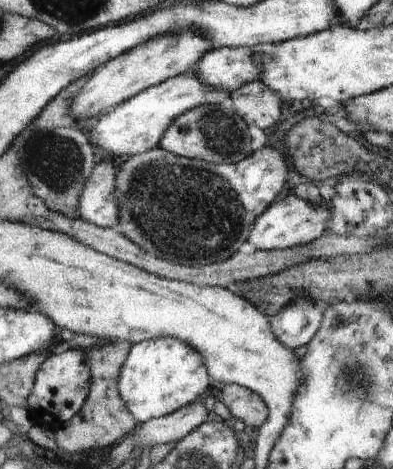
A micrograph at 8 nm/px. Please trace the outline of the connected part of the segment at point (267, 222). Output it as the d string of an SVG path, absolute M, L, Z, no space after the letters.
M288 195L282 201L276 201L259 215L250 230L248 241L257 250L286 250L298 248L313 242L327 232L330 219L329 207L324 199L319 204Z

